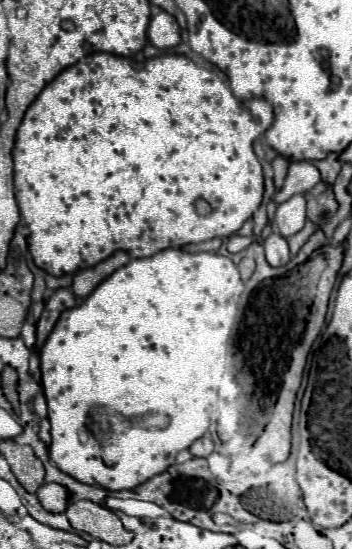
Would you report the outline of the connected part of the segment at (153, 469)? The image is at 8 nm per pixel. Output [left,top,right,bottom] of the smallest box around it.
[41,248,245,490]

